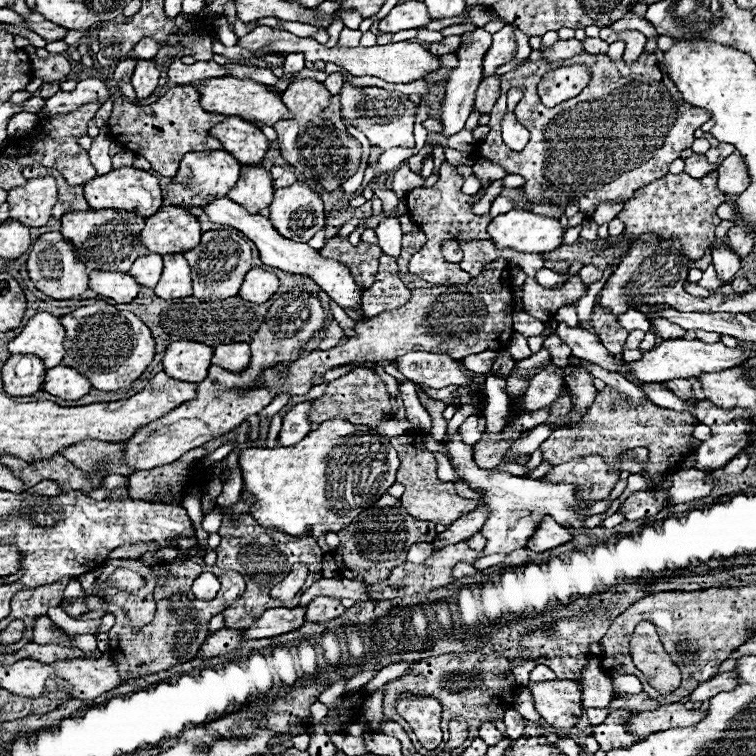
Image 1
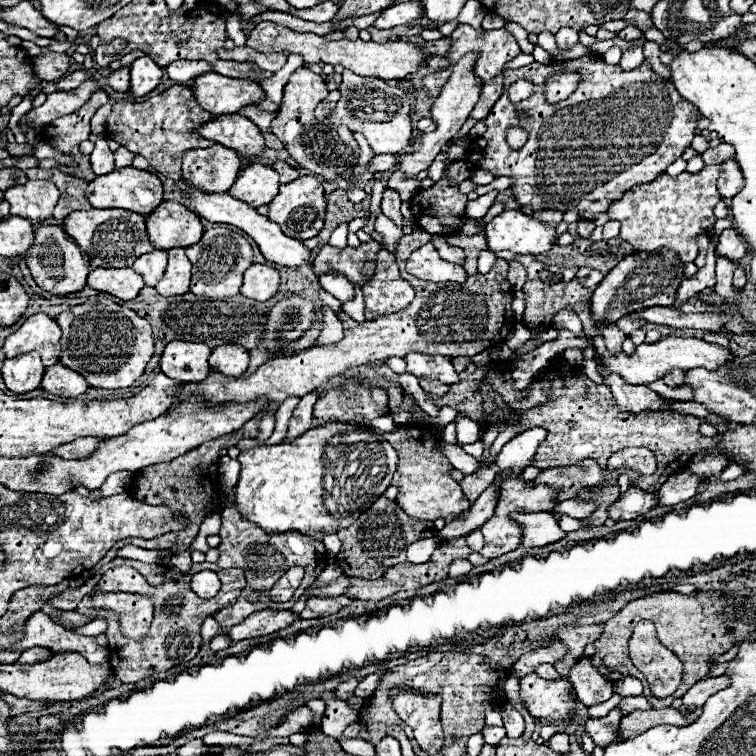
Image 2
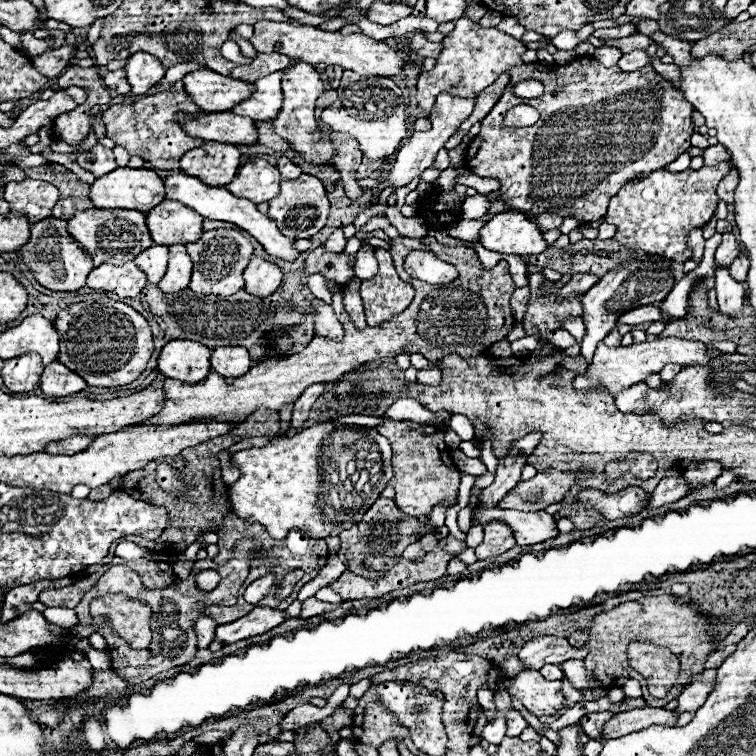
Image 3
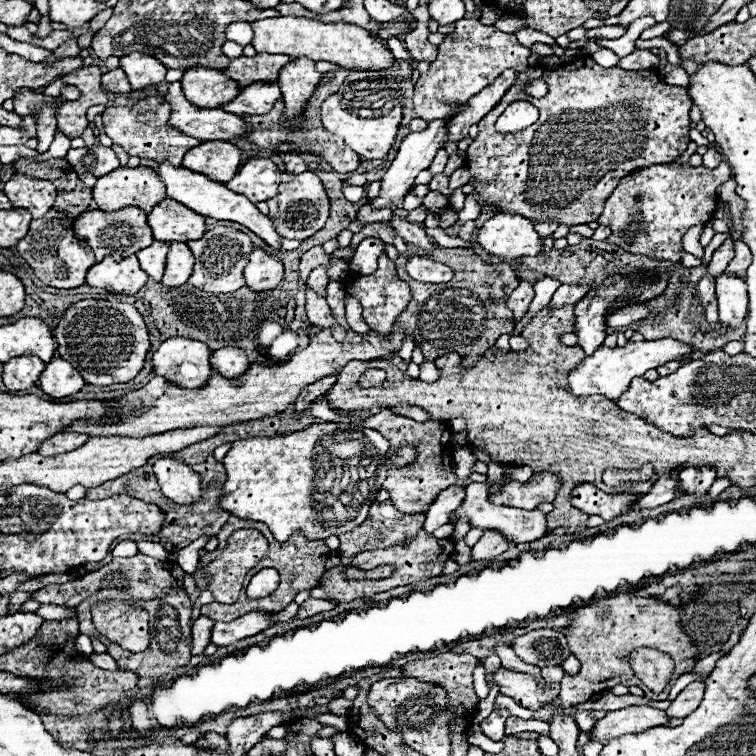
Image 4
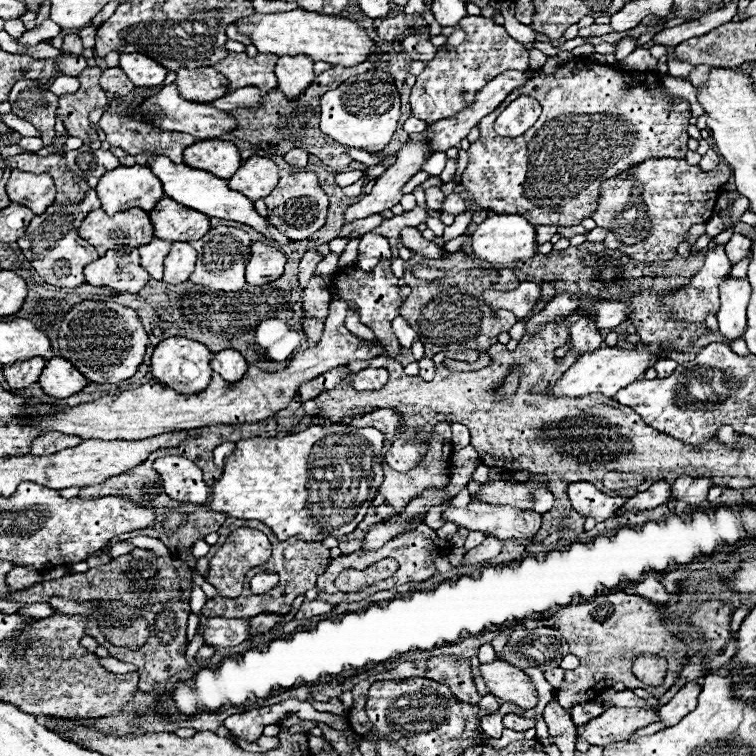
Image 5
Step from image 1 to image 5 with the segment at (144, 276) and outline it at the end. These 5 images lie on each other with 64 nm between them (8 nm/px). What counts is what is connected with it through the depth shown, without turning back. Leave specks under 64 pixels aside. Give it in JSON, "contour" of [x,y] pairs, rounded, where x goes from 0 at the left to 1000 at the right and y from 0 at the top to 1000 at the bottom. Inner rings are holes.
{"contour":[[[204,315],[198,323],[183,328],[183,333],[185,333],[185,352],[204,370],[214,370],[214,349],[217,349],[220,336],[225,333],[225,320]]]}

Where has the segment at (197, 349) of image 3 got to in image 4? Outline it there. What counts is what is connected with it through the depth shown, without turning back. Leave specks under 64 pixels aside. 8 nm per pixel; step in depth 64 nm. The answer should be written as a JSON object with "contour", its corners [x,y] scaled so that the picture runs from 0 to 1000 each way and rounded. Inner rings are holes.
{"contour":[[[222,447],[201,471],[204,492],[233,511],[270,511],[280,492],[278,468],[278,460],[262,450]]]}

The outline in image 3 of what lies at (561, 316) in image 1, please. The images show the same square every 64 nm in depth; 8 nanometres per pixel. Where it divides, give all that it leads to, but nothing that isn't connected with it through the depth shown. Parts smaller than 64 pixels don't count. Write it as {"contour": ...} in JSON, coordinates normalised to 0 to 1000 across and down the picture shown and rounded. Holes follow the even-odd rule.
{"contour":[[[765,418],[765,421],[749,421],[749,423],[743,426],[743,434],[751,437],[751,439],[762,447],[762,452],[767,452],[767,447],[772,444],[772,426],[770,426],[767,418]]]}

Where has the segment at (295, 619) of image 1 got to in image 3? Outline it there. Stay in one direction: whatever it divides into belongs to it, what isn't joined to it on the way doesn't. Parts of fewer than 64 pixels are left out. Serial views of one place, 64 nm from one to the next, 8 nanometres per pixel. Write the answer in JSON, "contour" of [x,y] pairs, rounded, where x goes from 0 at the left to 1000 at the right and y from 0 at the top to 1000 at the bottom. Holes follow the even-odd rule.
{"contour":[[[339,804],[331,812],[325,812],[323,817],[317,817],[315,823],[304,823],[304,825],[291,825],[286,831],[286,847],[296,849],[296,852],[310,852],[315,847],[325,847],[341,839],[349,839],[365,828],[370,828],[373,823],[378,823],[384,815],[373,807],[357,807],[357,804]]]}

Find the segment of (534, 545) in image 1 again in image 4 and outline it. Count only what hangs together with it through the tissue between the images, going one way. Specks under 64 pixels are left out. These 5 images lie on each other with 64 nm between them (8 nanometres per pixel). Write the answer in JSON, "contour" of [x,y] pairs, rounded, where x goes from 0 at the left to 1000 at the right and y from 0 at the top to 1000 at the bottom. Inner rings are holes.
{"contour":[[[648,611],[646,615],[644,630],[649,636],[643,638],[624,638],[619,643],[616,651],[616,661],[611,664],[611,669],[603,675],[603,685],[619,685],[622,696],[638,698],[638,701],[661,701],[669,712],[675,712],[683,720],[693,720],[693,717],[706,717],[714,714],[717,709],[725,706],[722,698],[722,680],[714,675],[685,675],[677,669],[653,669],[646,659],[643,659],[643,648],[651,642],[649,639],[659,638],[665,630],[665,619],[655,611]]]}

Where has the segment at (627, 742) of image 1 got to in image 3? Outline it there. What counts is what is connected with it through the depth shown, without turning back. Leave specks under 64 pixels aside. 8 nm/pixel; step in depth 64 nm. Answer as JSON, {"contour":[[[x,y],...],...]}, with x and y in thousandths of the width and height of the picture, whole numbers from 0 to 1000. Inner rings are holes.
{"contour":[[[802,939],[802,942],[775,944],[775,947],[767,952],[767,958],[770,958],[770,968],[778,971],[783,979],[796,981],[796,979],[799,979],[799,976],[796,976],[796,963],[799,963],[799,958],[802,958],[810,947],[812,947],[812,942],[807,942],[807,939]]]}

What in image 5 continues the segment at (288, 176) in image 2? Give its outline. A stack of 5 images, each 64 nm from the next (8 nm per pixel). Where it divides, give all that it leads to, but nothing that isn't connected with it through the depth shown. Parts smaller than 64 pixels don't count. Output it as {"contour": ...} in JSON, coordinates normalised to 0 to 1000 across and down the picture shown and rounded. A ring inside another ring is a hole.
{"contour":[[[389,196],[389,198],[384,198],[381,204],[376,204],[376,212],[384,217],[384,220],[389,220],[389,222],[402,222],[405,220],[405,214],[407,214],[407,201],[405,198],[397,198],[397,196]]]}

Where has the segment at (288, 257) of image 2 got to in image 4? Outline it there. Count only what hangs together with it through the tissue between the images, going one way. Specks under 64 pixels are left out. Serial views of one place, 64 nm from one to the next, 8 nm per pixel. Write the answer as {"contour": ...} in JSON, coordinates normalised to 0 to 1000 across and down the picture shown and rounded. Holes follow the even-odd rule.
{"contour":[[[214,217],[214,220],[209,222],[209,230],[212,230],[212,235],[214,235],[217,243],[220,243],[220,257],[222,257],[222,262],[228,262],[228,265],[249,272],[251,278],[257,278],[257,280],[262,280],[262,283],[267,283],[267,286],[275,286],[275,288],[283,288],[283,291],[315,294],[315,296],[325,299],[328,304],[333,304],[339,312],[344,312],[360,331],[365,331],[365,333],[376,331],[376,328],[370,325],[370,312],[368,312],[360,291],[357,291],[352,283],[347,283],[347,280],[339,275],[339,270],[333,270],[325,259],[312,257],[312,254],[302,251],[296,243],[283,241],[283,238],[267,233],[267,230],[251,228],[251,225],[246,225],[246,222],[230,222],[230,220],[225,220],[225,217]]]}

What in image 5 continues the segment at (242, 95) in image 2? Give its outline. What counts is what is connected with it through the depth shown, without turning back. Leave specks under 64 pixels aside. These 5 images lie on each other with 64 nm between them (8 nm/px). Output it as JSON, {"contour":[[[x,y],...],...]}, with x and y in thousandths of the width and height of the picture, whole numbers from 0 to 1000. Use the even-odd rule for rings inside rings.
{"contour":[[[241,90],[235,93],[233,111],[241,130],[267,138],[296,130],[304,122],[299,101],[283,90]]]}

